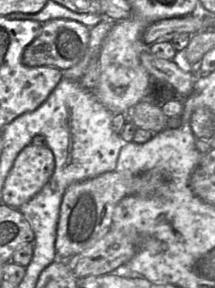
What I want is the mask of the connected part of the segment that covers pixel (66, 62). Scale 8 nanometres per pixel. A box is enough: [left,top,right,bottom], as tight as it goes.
[23,19,90,70]

